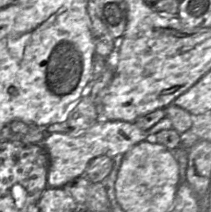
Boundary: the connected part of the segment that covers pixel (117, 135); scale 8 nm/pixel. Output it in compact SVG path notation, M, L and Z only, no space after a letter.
M100 118L94 125L78 134L48 133L42 142L49 157L47 186L63 188L70 181L83 176L88 164L94 158L101 155L111 158L116 155L125 155L134 145L149 137L148 130L139 128L135 122L104 118Z

